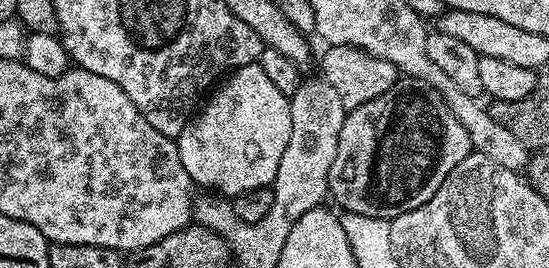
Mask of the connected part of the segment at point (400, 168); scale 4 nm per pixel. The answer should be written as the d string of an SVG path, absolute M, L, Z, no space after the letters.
M400 79L390 91L345 116L328 192L341 210L391 219L422 207L471 152L466 127L454 119L440 92L412 79Z

